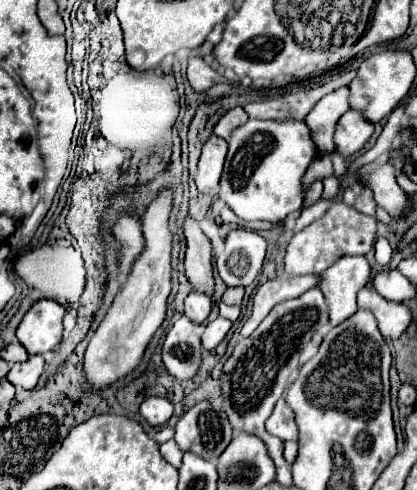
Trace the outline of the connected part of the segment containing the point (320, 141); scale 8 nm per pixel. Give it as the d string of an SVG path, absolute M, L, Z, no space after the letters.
M341 87L325 95L307 115L307 125L313 133L319 155L335 151L335 141L333 141L335 125L339 117L349 109L349 97L351 97L349 87Z

